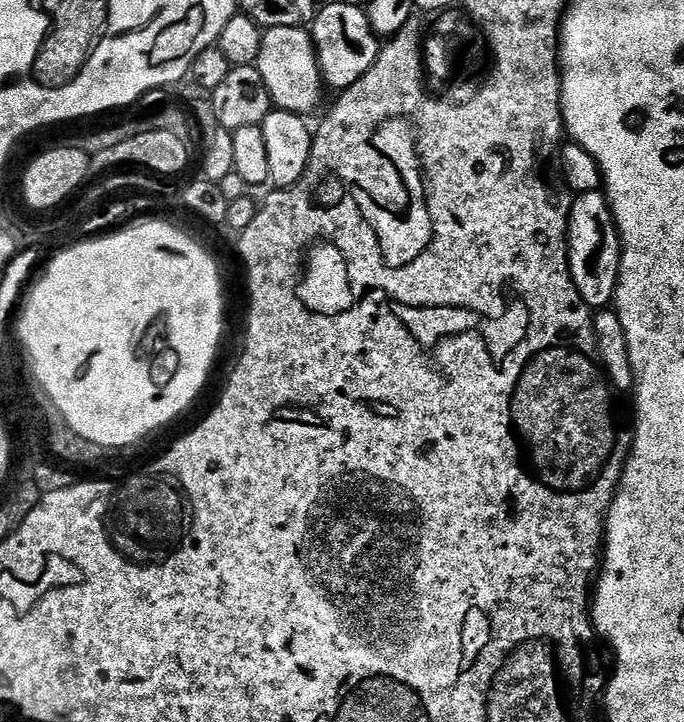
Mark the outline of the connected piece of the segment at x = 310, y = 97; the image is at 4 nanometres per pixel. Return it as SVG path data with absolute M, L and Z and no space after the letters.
M278 26L267 29L262 50L254 66L270 90L273 105L281 112L309 114L319 106L320 99L326 93L324 78L320 75L320 63L316 57L316 45L313 44L311 31L307 27Z

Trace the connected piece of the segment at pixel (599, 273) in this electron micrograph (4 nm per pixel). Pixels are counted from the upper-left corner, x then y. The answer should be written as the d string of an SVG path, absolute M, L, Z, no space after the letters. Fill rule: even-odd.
M603 191L579 193L568 211L568 261L578 294L593 310L607 309L616 299L622 242L616 218Z

